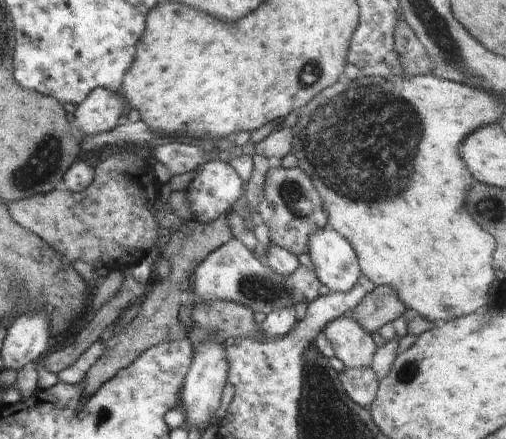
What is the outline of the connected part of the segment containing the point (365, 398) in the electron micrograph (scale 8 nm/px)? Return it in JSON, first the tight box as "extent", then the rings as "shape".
{"extent":[339,367,379,408],"shape":[[[370,367],[366,369],[348,369],[339,373],[339,379],[351,401],[364,408],[371,405],[377,395],[379,379]]]}

